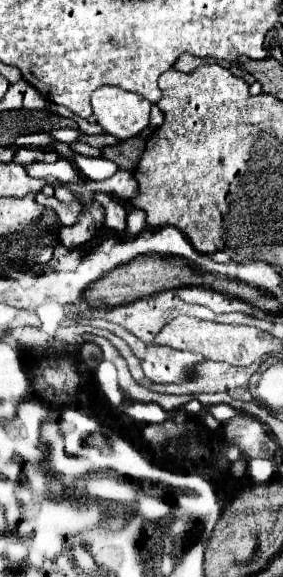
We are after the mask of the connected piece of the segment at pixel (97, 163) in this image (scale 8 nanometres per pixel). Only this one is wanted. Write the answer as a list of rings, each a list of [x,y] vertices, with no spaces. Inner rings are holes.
[[[73,155],[71,159],[73,167],[85,177],[85,179],[91,179],[91,181],[103,181],[103,179],[109,179],[111,175],[117,173],[117,165],[109,159],[89,159],[89,157],[83,157],[83,155]]]

